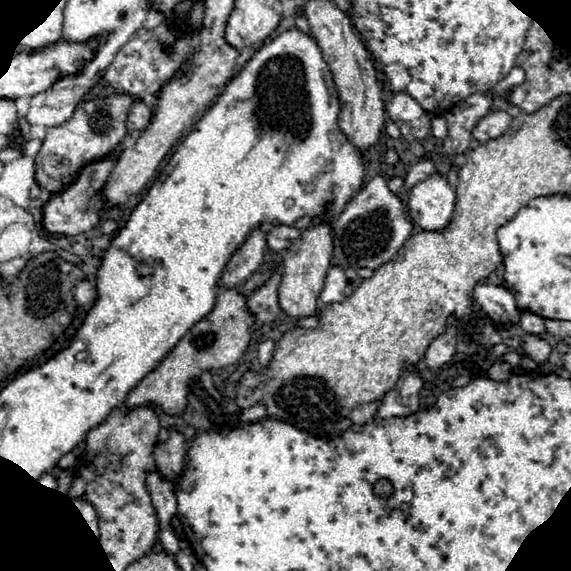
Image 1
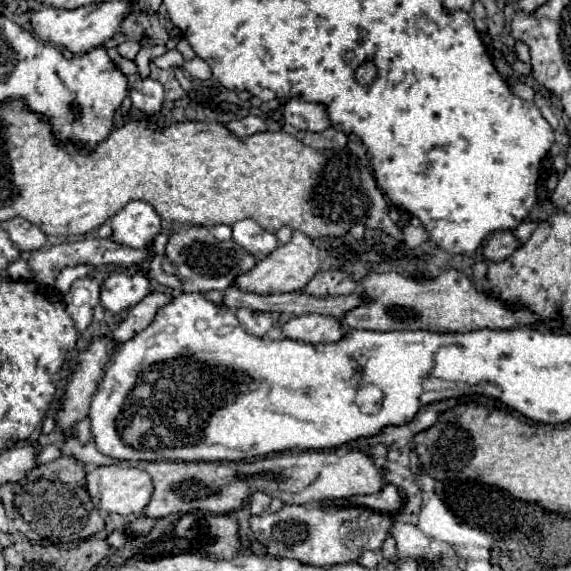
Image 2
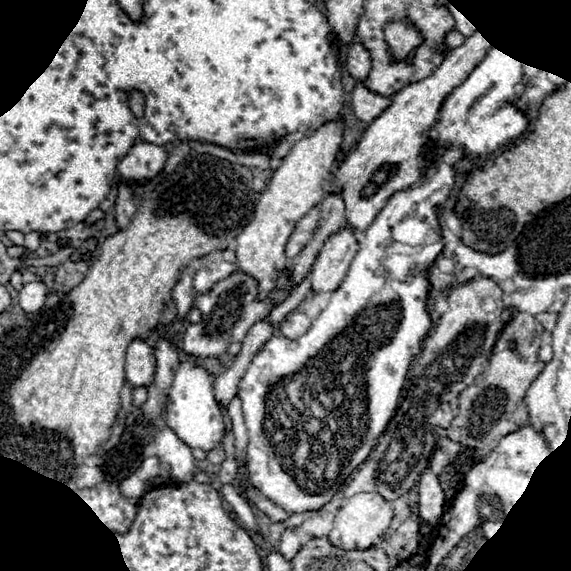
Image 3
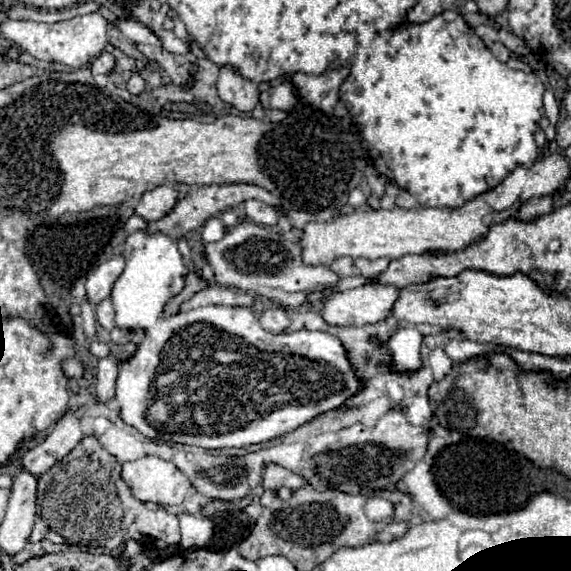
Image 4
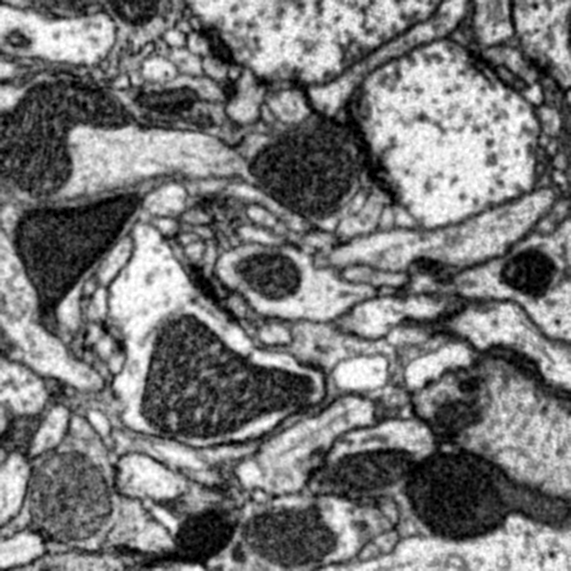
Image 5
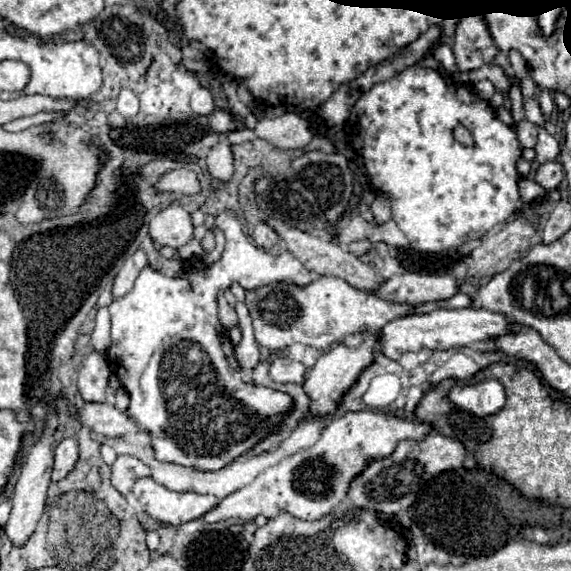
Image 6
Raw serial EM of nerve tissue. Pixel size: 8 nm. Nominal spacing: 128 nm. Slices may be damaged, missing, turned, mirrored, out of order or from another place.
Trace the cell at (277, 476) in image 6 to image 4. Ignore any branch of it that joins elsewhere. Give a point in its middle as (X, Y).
(276, 477)

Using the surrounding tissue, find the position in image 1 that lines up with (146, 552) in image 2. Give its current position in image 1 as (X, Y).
(183, 3)

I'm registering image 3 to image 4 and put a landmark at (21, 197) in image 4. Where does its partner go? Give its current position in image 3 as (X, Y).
(55, 456)

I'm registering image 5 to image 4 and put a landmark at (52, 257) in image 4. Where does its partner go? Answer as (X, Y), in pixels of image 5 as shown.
(48, 255)

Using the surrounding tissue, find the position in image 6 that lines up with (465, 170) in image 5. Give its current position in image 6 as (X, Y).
(461, 190)

